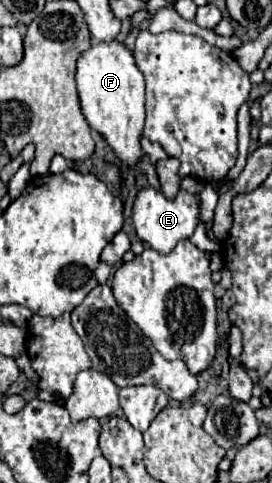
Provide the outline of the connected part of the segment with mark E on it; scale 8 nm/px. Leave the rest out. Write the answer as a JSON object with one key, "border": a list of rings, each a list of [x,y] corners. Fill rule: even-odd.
{"border":[[[152,187],[138,189],[134,197],[132,223],[142,243],[148,243],[158,253],[170,253],[178,241],[192,237],[198,223],[198,197],[181,189],[175,199],[170,200]]]}

